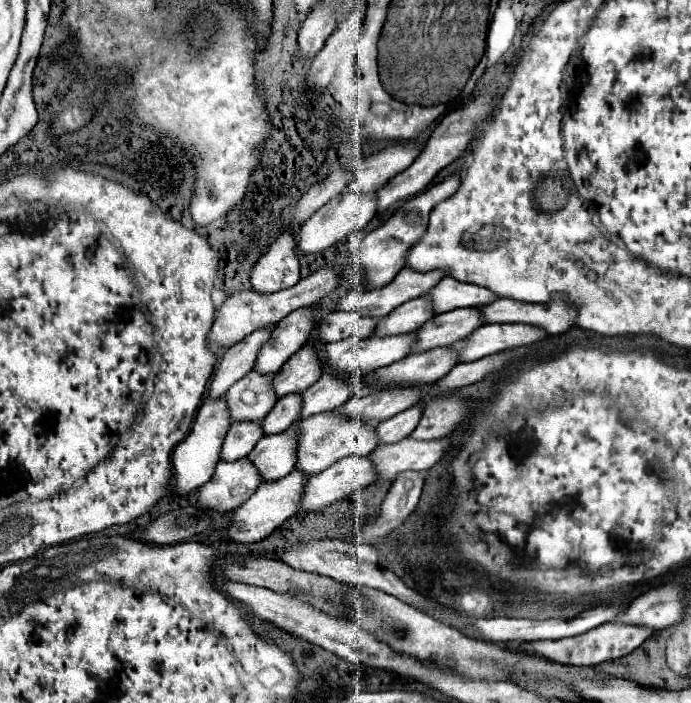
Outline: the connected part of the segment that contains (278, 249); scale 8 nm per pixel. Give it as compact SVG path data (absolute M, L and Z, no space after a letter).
M284 229L252 269L252 287L258 293L274 293L294 287L300 279L296 241L292 229Z

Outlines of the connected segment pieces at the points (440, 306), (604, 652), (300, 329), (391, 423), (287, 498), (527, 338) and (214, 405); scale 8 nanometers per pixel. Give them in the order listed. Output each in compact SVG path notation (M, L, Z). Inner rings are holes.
M444 277L426 297L432 301L436 313L446 313L460 307L482 307L498 299L498 295L494 295L490 289L462 283L454 277Z
M606 623L600 625L588 633L576 635L576 637L568 637L568 639L558 639L558 641L534 641L534 643L508 643L510 647L522 647L526 651L532 653L540 653L546 659L558 661L562 665L580 665L580 667L594 667L598 663L604 661L612 661L612 659L620 659L624 655L628 655L630 651L634 651L636 647L640 647L648 637L652 637L656 631L644 625L626 625L626 623Z
M314 307L292 311L276 325L268 343L260 349L256 371L270 375L276 373L308 339L314 329Z
M414 405L414 407L406 409L406 411L400 411L392 419L382 421L376 427L380 443L396 443L396 441L408 437L416 429L420 417L422 417L422 409L420 409L420 405Z
M294 467L294 471L286 475L286 479L276 479L274 483L262 483L256 489L256 493L242 507L236 509L236 515L232 519L228 537L232 541L238 541L238 543L256 543L256 541L262 541L264 537L268 537L288 517L298 513L302 491L304 491L304 485L310 477L312 475L306 475L306 473L302 473L300 469Z
M502 323L502 325L482 325L478 327L468 339L458 343L460 363L476 361L486 355L494 355L506 349L532 345L536 341L542 341L548 333L540 327L532 325L514 325L514 323Z
M224 397L218 399L206 399L202 407L198 409L196 421L192 425L192 431L188 437L176 445L172 451L172 465L174 465L174 481L176 481L176 493L186 495L198 487L202 487L214 473L216 463L220 461L220 447L224 443L224 435L230 427L230 411Z

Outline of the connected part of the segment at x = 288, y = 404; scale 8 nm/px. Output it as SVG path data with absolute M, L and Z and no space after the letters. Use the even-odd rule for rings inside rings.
M292 393L292 395L286 395L284 399L278 399L276 405L272 407L272 411L262 421L264 433L274 435L274 433L286 431L300 417L300 411L302 411L300 393Z

